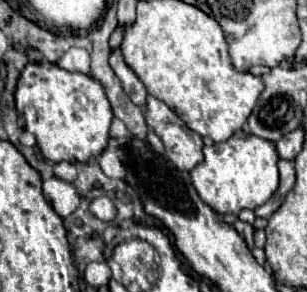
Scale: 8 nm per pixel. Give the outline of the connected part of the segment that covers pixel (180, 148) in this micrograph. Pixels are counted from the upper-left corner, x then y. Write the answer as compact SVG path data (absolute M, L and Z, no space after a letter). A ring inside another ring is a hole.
M148 96L146 102L146 124L162 138L166 158L174 162L178 170L190 172L202 162L202 136L190 130L174 110L154 96Z

